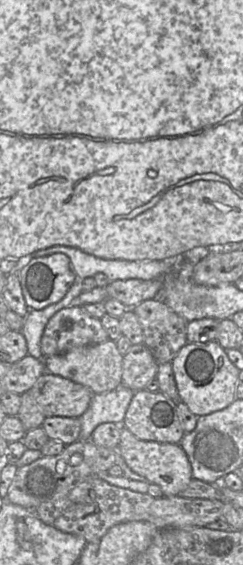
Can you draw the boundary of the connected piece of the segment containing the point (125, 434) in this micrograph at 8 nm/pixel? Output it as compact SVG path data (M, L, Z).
M122 424L117 450L134 473L143 476L148 482L158 485L164 496L179 495L193 479L188 457L179 444L140 440Z

